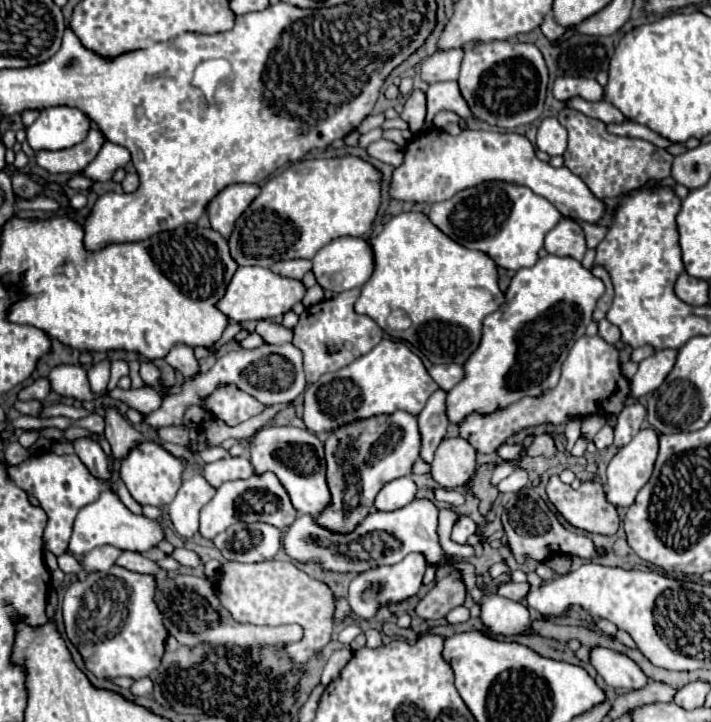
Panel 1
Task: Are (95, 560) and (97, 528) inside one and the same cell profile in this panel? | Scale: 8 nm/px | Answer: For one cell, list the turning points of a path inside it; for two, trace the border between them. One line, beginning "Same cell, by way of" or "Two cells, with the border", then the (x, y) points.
Two cells, with the border (80, 558), (92, 549), (102, 545), (112, 545), (112, 547), (121, 549), (123, 552)

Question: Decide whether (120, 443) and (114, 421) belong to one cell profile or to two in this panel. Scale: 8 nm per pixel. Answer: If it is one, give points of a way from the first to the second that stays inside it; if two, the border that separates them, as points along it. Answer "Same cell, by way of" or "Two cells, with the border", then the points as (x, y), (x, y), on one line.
Same cell, by way of (119, 432)

